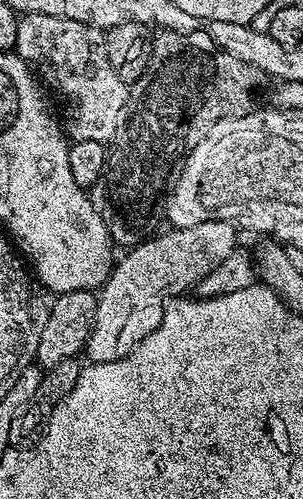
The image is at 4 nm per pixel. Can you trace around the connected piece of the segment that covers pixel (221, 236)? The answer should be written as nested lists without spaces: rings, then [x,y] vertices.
[[[207,221],[206,223],[194,223],[194,227],[182,227],[181,229],[168,227],[165,230],[161,237],[149,236],[147,239],[141,240],[140,244],[131,246],[125,252],[128,254],[121,261],[119,258],[113,264],[111,273],[100,286],[96,299],[96,310],[92,316],[92,330],[88,333],[86,344],[89,362],[110,363],[127,357],[140,343],[141,334],[139,332],[131,333],[128,330],[132,316],[140,308],[144,309],[147,305],[154,304],[159,297],[168,299],[173,295],[187,294],[201,278],[208,275],[210,271],[214,271],[214,267],[218,267],[218,263],[225,261],[238,247],[238,241],[236,241],[238,229],[230,221]]]

